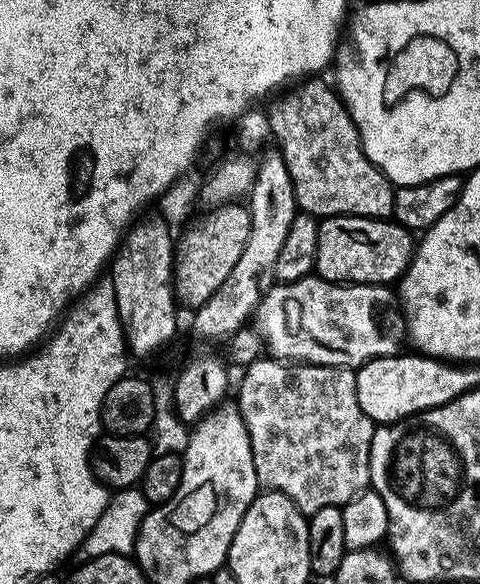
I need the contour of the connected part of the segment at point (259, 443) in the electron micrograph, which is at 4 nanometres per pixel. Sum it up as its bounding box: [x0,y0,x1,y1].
[237,356,377,516]

